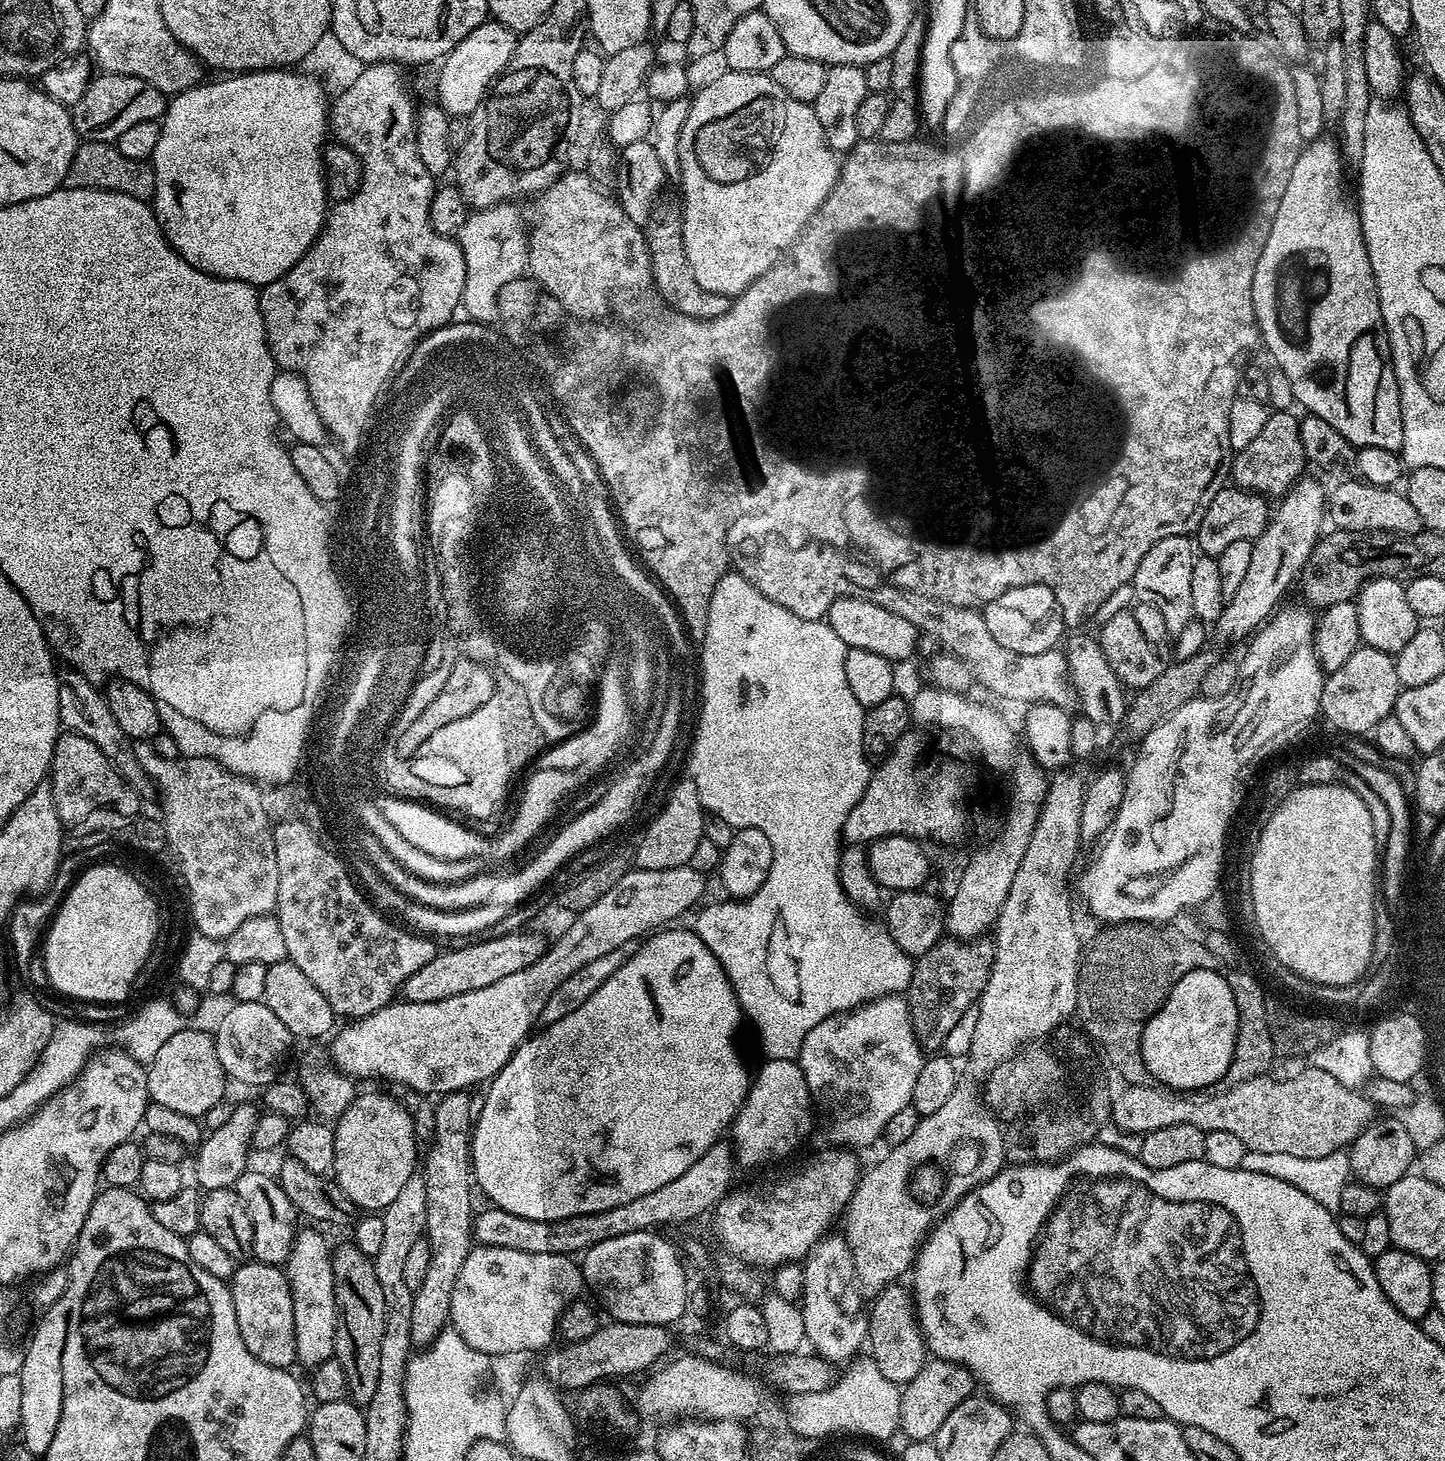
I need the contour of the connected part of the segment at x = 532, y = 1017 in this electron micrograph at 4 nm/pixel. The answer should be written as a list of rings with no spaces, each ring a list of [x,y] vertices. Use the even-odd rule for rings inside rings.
[[[687,863],[670,870],[630,870],[618,882],[614,882],[614,886],[610,886],[610,890],[606,890],[606,894],[602,894],[594,906],[576,913],[570,928],[545,947],[538,962],[530,962],[530,966],[515,974],[501,978],[490,986],[482,986],[482,990],[470,990],[466,994],[454,994],[454,998],[442,998],[434,1002],[393,1002],[374,1014],[353,1019],[349,1028],[342,1029],[340,1033],[337,1031],[331,1037],[331,1063],[347,1076],[377,1076],[380,1080],[405,1084],[416,1092],[443,1094],[471,1089],[471,1084],[483,1085],[498,1075],[502,1066],[506,1066],[508,1059],[516,1053],[517,1046],[528,1039],[540,1020],[542,1006],[546,1006],[550,994],[554,994],[554,990],[558,990],[558,986],[562,986],[562,982],[566,982],[574,970],[582,970],[582,966],[594,962],[594,958],[602,958],[602,954],[610,954],[610,950],[618,950],[623,944],[632,944],[645,934],[671,925],[675,921],[672,919],[683,912],[691,913],[704,896],[704,880],[705,873],[694,870]]]

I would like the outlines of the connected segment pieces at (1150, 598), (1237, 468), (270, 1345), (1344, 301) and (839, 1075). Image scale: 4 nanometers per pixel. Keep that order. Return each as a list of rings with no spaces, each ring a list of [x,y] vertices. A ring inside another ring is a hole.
[[[1187,535],[1167,536],[1154,542],[1154,546],[1146,550],[1130,581],[1135,599],[1141,604],[1154,606],[1154,610],[1162,614],[1162,622],[1172,638],[1182,634],[1182,626],[1186,626],[1186,622],[1193,619],[1190,602],[1190,570],[1193,559],[1194,544]]]
[[[1273,411],[1261,433],[1232,456],[1231,483],[1235,487],[1242,488],[1245,492],[1280,494],[1303,473],[1300,471],[1306,468],[1306,461],[1300,441],[1300,425],[1297,417],[1292,415],[1291,411]]]
[[[244,1262],[236,1269],[230,1281],[234,1314],[238,1318],[238,1330],[246,1350],[266,1362],[266,1366],[291,1369],[297,1363],[294,1346],[294,1302],[290,1298],[290,1286],[283,1267],[275,1264]]]
[[[1335,139],[1332,140],[1316,140],[1313,144],[1305,143],[1300,150],[1298,162],[1294,162],[1294,170],[1290,174],[1290,182],[1286,186],[1286,194],[1282,194],[1282,202],[1278,202],[1278,214],[1274,214],[1274,222],[1270,226],[1270,234],[1266,238],[1266,246],[1262,246],[1262,254],[1258,258],[1258,266],[1254,270],[1254,282],[1252,283],[1252,309],[1256,315],[1256,326],[1259,335],[1262,337],[1262,344],[1268,347],[1268,352],[1272,355],[1271,363],[1282,370],[1286,376],[1286,381],[1290,382],[1290,390],[1293,392],[1293,398],[1297,405],[1304,407],[1305,413],[1322,418],[1322,422],[1330,422],[1330,426],[1334,426],[1334,430],[1338,430],[1338,434],[1342,434],[1342,438],[1346,438],[1348,443],[1357,449],[1364,447],[1378,447],[1383,450],[1390,450],[1399,453],[1404,446],[1404,435],[1402,434],[1402,406],[1400,405],[1400,391],[1398,390],[1398,382],[1390,371],[1389,361],[1386,359],[1386,337],[1384,334],[1384,319],[1382,318],[1382,310],[1378,302],[1378,294],[1376,293],[1376,283],[1374,282],[1374,274],[1370,266],[1370,256],[1366,250],[1366,242],[1364,235],[1360,233],[1360,213],[1357,205],[1352,204],[1344,197],[1344,168],[1346,169],[1346,161],[1342,155],[1342,149]]]
[[[899,995],[881,996],[856,1009],[824,1019],[806,1034],[796,1059],[809,1088],[816,1124],[831,1145],[847,1148],[866,1146],[878,1140],[894,1114],[911,1103],[915,1079],[925,1057],[909,1020],[907,1001]]]

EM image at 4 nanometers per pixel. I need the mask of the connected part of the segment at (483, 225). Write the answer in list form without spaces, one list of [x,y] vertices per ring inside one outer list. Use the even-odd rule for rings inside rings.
[[[497,206],[495,208],[482,208],[476,211],[473,211],[469,215],[468,220],[462,226],[460,235],[458,237],[458,243],[460,249],[464,251],[464,261],[466,262],[466,286],[464,287],[464,298],[462,301],[463,311],[468,311],[467,314],[473,321],[477,322],[492,322],[495,321],[498,313],[496,310],[496,299],[498,298],[498,290],[500,289],[500,284],[503,283],[504,278],[511,278],[514,275],[514,270],[519,270],[520,265],[525,265],[528,262],[528,232],[524,224],[520,221],[520,216],[518,213],[512,209],[512,206]]]

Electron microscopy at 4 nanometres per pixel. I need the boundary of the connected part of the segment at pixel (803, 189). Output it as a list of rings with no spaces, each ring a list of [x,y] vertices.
[[[724,70],[717,80],[712,80],[696,97],[690,100],[689,114],[685,125],[682,126],[680,140],[680,184],[684,187],[684,214],[682,213],[683,238],[686,259],[694,270],[698,286],[706,292],[716,296],[735,298],[741,296],[745,290],[755,285],[756,281],[767,276],[777,267],[780,255],[787,253],[804,235],[809,224],[816,218],[820,207],[826,202],[828,195],[836,189],[836,181],[840,179],[841,161],[837,153],[826,142],[822,122],[818,122],[815,107],[803,104],[790,94],[785,94],[777,84],[772,81],[771,75],[763,72],[734,72]]]

